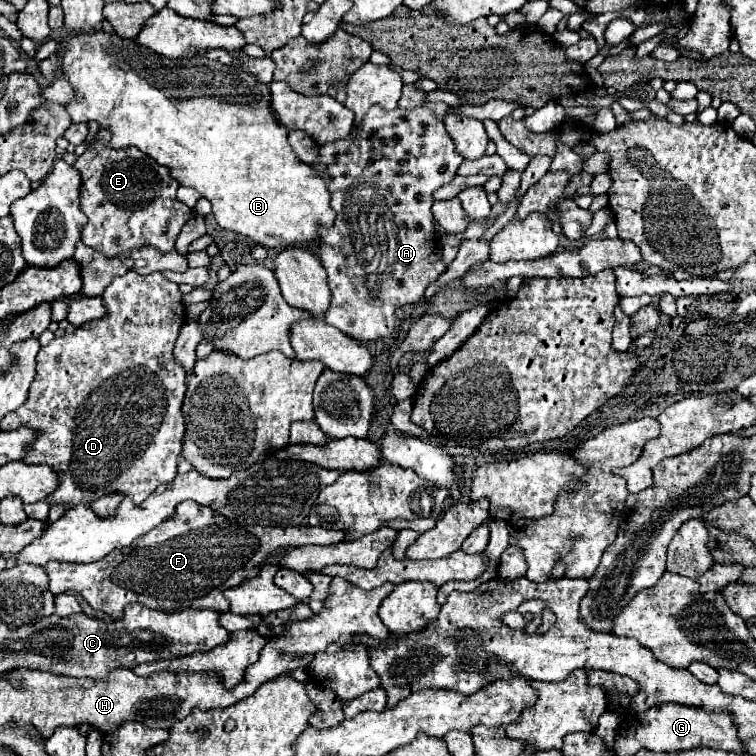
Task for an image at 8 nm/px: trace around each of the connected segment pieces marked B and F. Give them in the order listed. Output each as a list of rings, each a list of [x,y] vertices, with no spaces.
[[[102,29],[98,31],[88,31],[88,33],[78,33],[78,35],[68,35],[60,41],[62,49],[64,49],[64,73],[70,79],[72,87],[74,87],[74,99],[66,105],[66,111],[72,119],[72,123],[84,123],[84,121],[98,121],[98,125],[104,125],[112,131],[112,139],[110,139],[110,147],[120,149],[120,147],[138,147],[140,151],[144,151],[146,155],[150,155],[156,163],[164,165],[170,169],[170,173],[174,175],[174,179],[178,179],[180,185],[188,185],[200,191],[202,197],[206,197],[212,203],[212,213],[216,217],[216,223],[224,229],[236,231],[240,235],[250,237],[252,241],[256,241],[262,247],[268,249],[278,249],[278,247],[310,247],[314,243],[320,241],[320,233],[318,227],[332,227],[336,221],[336,211],[330,207],[330,191],[326,187],[326,181],[316,173],[314,165],[302,163],[294,149],[288,143],[288,129],[276,119],[274,109],[272,109],[272,95],[270,95],[270,87],[266,83],[260,83],[254,79],[254,75],[244,73],[238,67],[232,65],[224,65],[218,61],[212,61],[208,57],[192,57],[192,59],[166,59],[162,55],[156,55],[152,51],[146,51],[142,47],[138,47],[134,41],[130,39],[122,39],[116,33],[104,33]]]
[[[182,501],[176,507],[176,513],[162,521],[154,531],[142,535],[142,539],[134,541],[130,547],[118,547],[110,555],[102,557],[94,563],[48,563],[44,569],[50,577],[48,589],[58,595],[68,589],[80,593],[94,609],[104,611],[112,619],[122,619],[124,609],[140,603],[158,611],[184,611],[184,609],[210,609],[228,613],[230,603],[224,597],[226,589],[238,587],[246,579],[252,579],[260,573],[262,565],[274,555],[278,549],[292,549],[300,545],[332,545],[340,543],[342,533],[330,531],[322,527],[260,527],[260,525],[238,525],[236,521],[226,519],[222,513],[212,511],[210,507],[202,507],[194,501]]]

